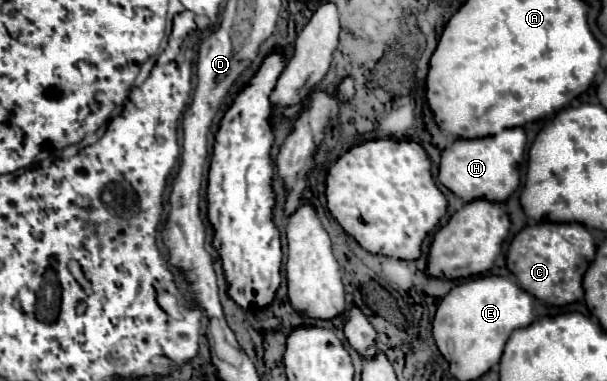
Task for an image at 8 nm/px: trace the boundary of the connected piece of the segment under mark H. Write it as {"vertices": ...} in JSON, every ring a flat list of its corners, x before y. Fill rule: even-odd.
{"vertices":[[509,128,501,134,475,140,455,140,451,148,441,152,439,182,465,204,473,200,505,202,519,186,519,162,525,152,523,128]]}

